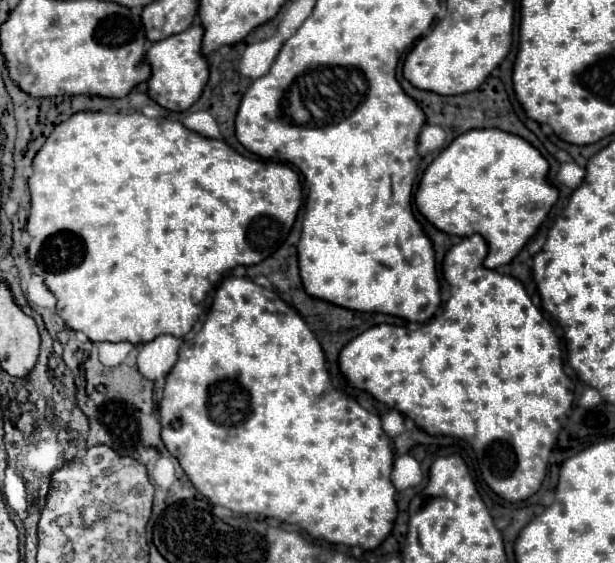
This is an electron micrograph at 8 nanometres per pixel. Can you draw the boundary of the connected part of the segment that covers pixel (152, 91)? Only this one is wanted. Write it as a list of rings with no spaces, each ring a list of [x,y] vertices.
[[[193,25],[183,33],[177,33],[177,35],[171,35],[169,39],[153,43],[143,57],[143,65],[151,67],[147,93],[155,103],[159,103],[167,111],[187,111],[199,99],[207,83],[207,77],[209,77],[207,59],[199,53],[201,37],[203,37],[203,29],[199,25]]]

